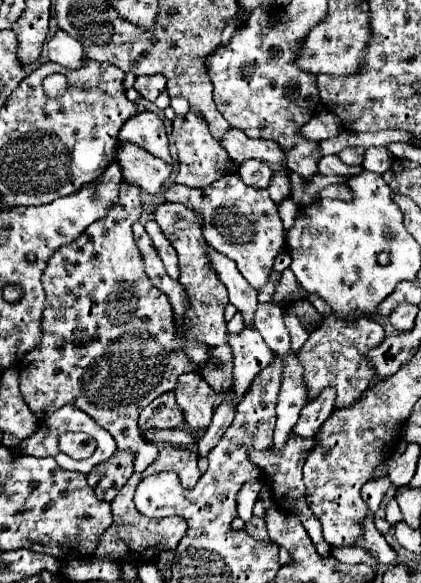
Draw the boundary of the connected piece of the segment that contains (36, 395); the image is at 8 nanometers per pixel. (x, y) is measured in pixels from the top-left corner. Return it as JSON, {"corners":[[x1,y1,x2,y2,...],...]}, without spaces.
{"corners":[[124,183,120,201,104,219,94,221,74,243,62,245,50,255,42,273,46,291,44,341,40,341,40,345,18,365,20,393,40,421,64,405,82,409,94,417,100,427,110,431,120,451,136,453,134,470,139,473,154,462,159,451,156,445,140,437,140,411,158,395,172,391,182,373,196,371,196,365,188,361,180,345,174,341,168,297,144,277,140,253,132,237,132,223,138,221,142,213,140,205,140,189]]}

